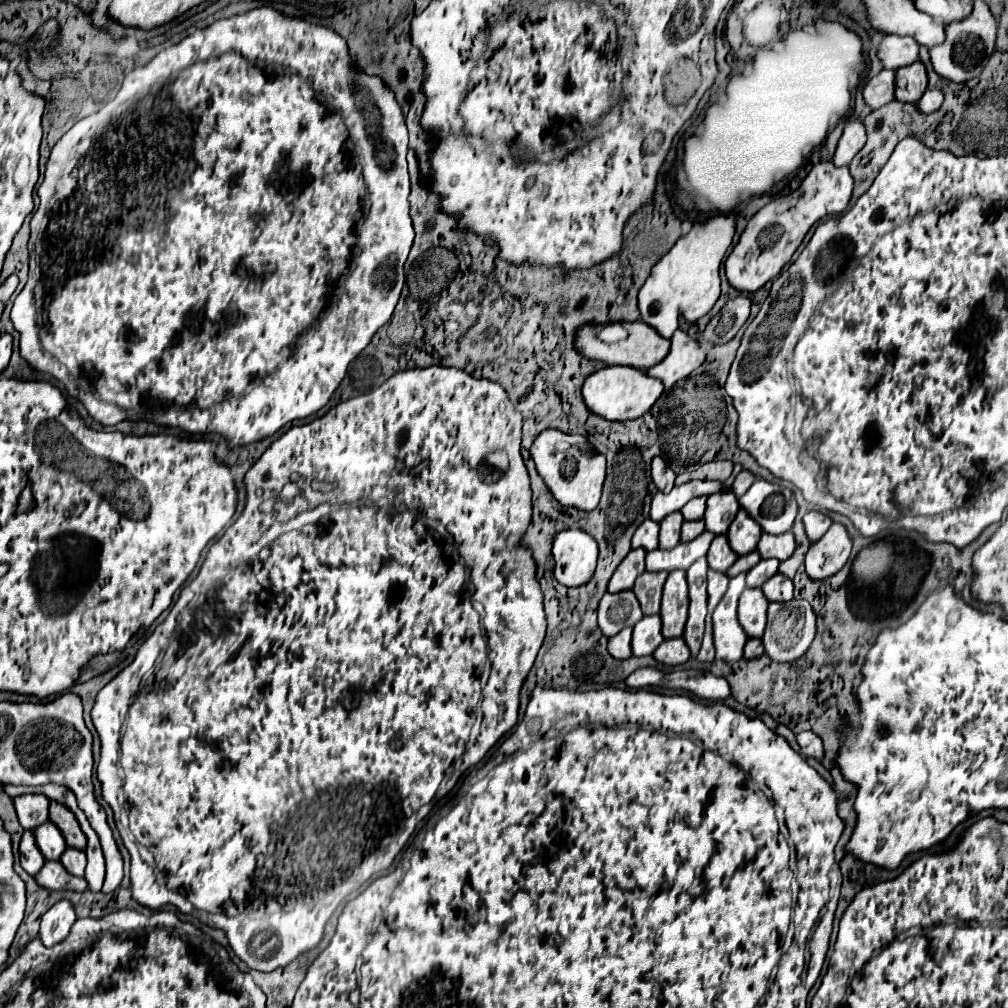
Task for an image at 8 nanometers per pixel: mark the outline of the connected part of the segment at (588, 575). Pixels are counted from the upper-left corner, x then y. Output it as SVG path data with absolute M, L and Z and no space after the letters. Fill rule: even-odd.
M570 528L570 530L562 530L554 536L554 546L552 546L552 556L554 556L554 576L560 584L572 588L572 586L582 586L586 582L592 580L596 562L598 562L598 542L594 540L594 536L588 536L584 530L580 528Z

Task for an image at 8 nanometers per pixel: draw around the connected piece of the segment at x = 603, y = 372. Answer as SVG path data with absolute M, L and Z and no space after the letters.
M604 366L598 372L590 374L582 386L582 396L590 412L616 422L640 418L654 406L654 402L660 398L662 392L664 386L660 380L650 378L646 372L632 366Z

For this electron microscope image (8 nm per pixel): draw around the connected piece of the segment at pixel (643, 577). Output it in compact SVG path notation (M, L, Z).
M644 572L638 576L634 584L634 594L638 596L644 614L660 612L660 598L662 598L662 588L666 578L668 578L666 572Z

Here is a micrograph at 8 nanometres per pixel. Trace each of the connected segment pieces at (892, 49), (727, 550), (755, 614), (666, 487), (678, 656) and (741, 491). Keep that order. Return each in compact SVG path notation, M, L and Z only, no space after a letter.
M886 36L878 48L878 58L884 68L898 70L902 66L910 66L918 60L920 44L912 36Z
M718 534L708 550L708 566L716 572L726 572L736 562L736 558L738 554L730 548L726 534Z
M746 588L740 596L738 604L738 620L744 632L752 638L762 638L766 626L766 610L768 598L762 594L760 588Z
M654 458L652 460L652 480L660 492L670 492L674 488L676 474L674 474L674 470L670 470L666 466L666 462L662 458Z
M672 638L664 640L652 656L666 666L678 666L690 658L690 648L686 648L686 642L682 638Z
M742 470L742 472L736 476L736 480L734 480L734 486L732 486L734 494L736 494L736 496L744 496L746 490L754 484L754 480L756 480L756 476L754 476L752 472Z

